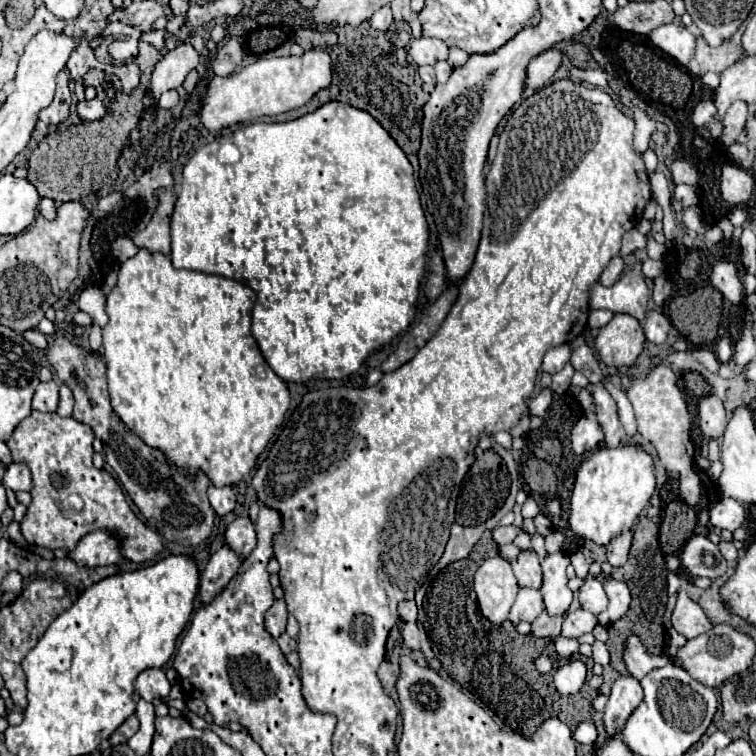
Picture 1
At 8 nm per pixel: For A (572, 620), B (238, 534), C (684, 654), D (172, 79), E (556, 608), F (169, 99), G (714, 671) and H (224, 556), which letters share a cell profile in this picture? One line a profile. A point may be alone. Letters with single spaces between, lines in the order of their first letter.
A
B
C G
D
E
F
H

